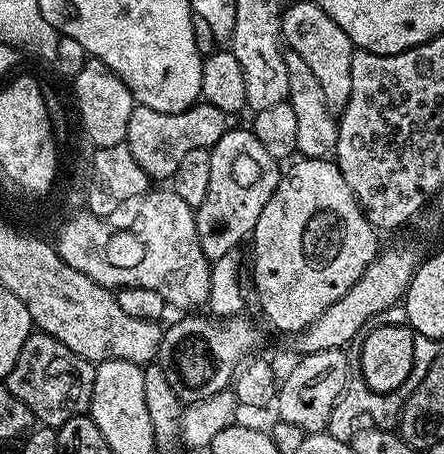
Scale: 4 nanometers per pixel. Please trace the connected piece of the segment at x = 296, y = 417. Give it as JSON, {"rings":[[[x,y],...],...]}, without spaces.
{"rings":[[[344,349],[321,350],[306,353],[291,368],[287,377],[282,377],[277,388],[278,419],[301,426],[304,434],[324,431],[331,417],[331,408],[343,395],[347,381],[349,356]]]}

